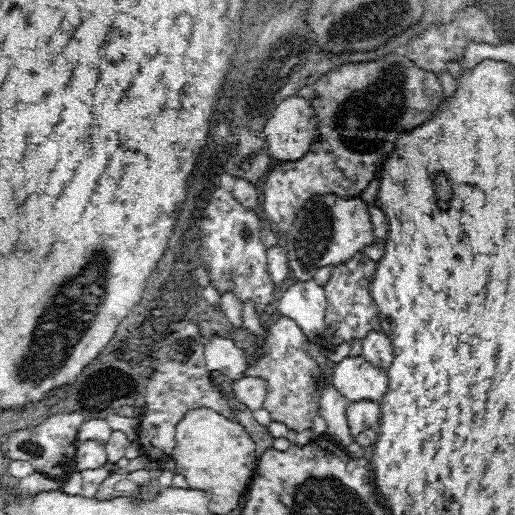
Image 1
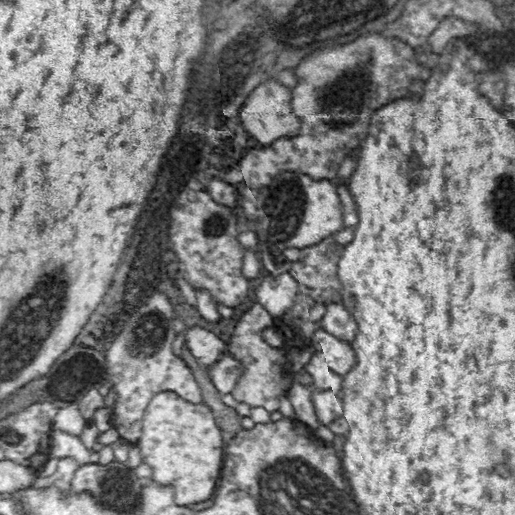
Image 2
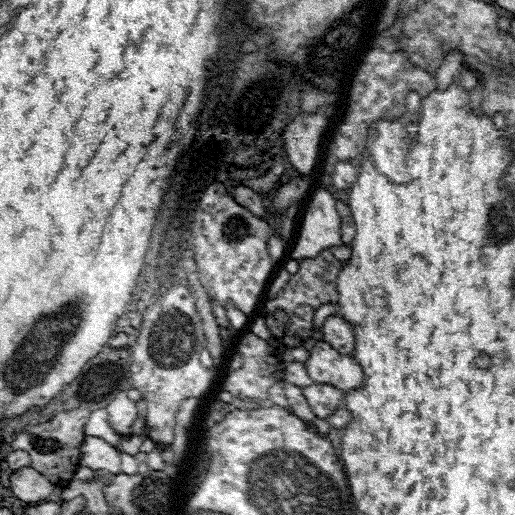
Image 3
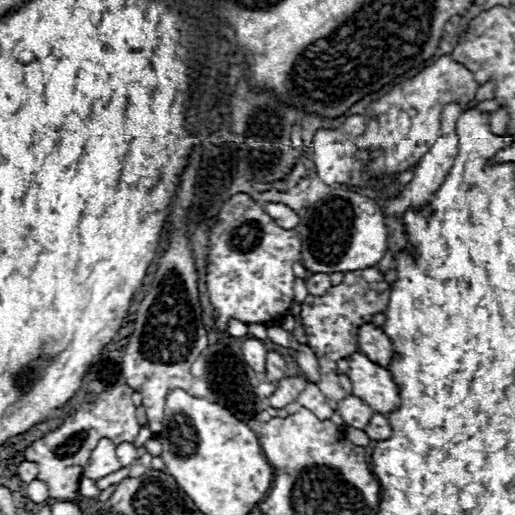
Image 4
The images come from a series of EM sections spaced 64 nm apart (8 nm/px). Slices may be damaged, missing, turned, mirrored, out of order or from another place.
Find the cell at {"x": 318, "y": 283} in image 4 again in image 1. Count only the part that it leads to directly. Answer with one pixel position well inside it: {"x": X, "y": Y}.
{"x": 306, "y": 303}

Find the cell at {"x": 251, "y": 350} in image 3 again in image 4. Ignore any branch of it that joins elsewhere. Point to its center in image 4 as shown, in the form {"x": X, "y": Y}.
{"x": 287, "y": 391}

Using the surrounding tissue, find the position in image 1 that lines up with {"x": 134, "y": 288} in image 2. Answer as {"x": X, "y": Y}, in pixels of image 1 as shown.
{"x": 166, "y": 305}

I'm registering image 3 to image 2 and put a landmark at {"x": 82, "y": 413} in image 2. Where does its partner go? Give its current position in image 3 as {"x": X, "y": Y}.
{"x": 112, "y": 419}

